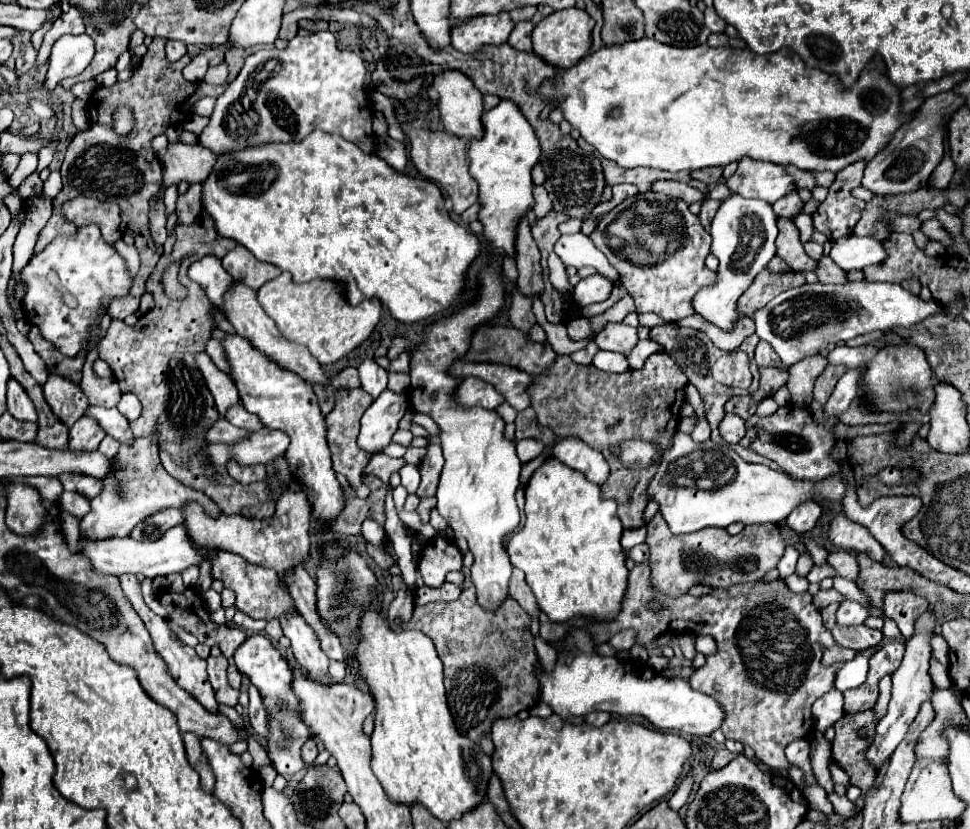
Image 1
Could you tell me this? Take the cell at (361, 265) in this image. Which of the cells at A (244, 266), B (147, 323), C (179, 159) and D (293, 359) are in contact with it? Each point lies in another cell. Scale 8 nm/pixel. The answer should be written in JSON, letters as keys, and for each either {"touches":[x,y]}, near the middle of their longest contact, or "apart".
{"A":{"touches":[258,258]},"B":{"touches":[215,228]},"C":{"touches":[210,169]},"D":"apart"}

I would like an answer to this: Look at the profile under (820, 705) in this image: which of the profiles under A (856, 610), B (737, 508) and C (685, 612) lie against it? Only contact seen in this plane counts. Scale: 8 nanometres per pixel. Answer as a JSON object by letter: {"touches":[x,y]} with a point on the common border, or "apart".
{"A":"apart","B":"apart","C":{"touches":[814,702]}}

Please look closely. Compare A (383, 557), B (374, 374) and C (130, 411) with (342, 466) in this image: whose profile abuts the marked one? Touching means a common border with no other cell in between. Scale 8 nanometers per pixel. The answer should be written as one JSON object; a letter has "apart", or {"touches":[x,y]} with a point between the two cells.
{"A":"apart","B":{"touches":[367,392]},"C":"apart"}

